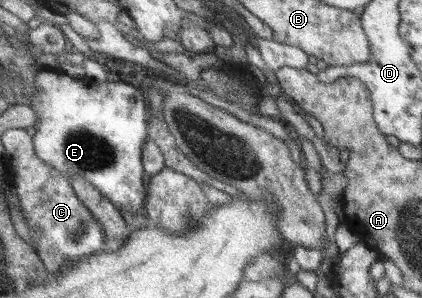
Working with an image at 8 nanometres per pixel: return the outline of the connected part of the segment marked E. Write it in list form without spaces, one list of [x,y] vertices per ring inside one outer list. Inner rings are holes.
[[[40,69],[37,74],[36,79],[36,93],[34,97],[27,102],[28,105],[38,114],[38,123],[34,125],[35,135],[33,136],[34,150],[37,151],[38,158],[42,158],[46,164],[56,168],[58,172],[62,172],[62,176],[70,179],[70,176],[74,174],[84,177],[84,180],[94,184],[97,190],[100,190],[106,198],[114,204],[118,209],[123,208],[128,212],[140,213],[138,209],[142,207],[144,203],[144,197],[146,197],[146,187],[144,187],[144,159],[142,159],[142,147],[145,147],[146,139],[148,139],[148,129],[147,120],[148,112],[146,107],[148,106],[148,99],[145,98],[142,93],[132,84],[128,84],[122,80],[118,82],[96,82],[96,80],[91,78],[91,75],[86,75],[85,77],[74,78],[68,77],[68,74],[62,73],[52,73],[52,70]]]

